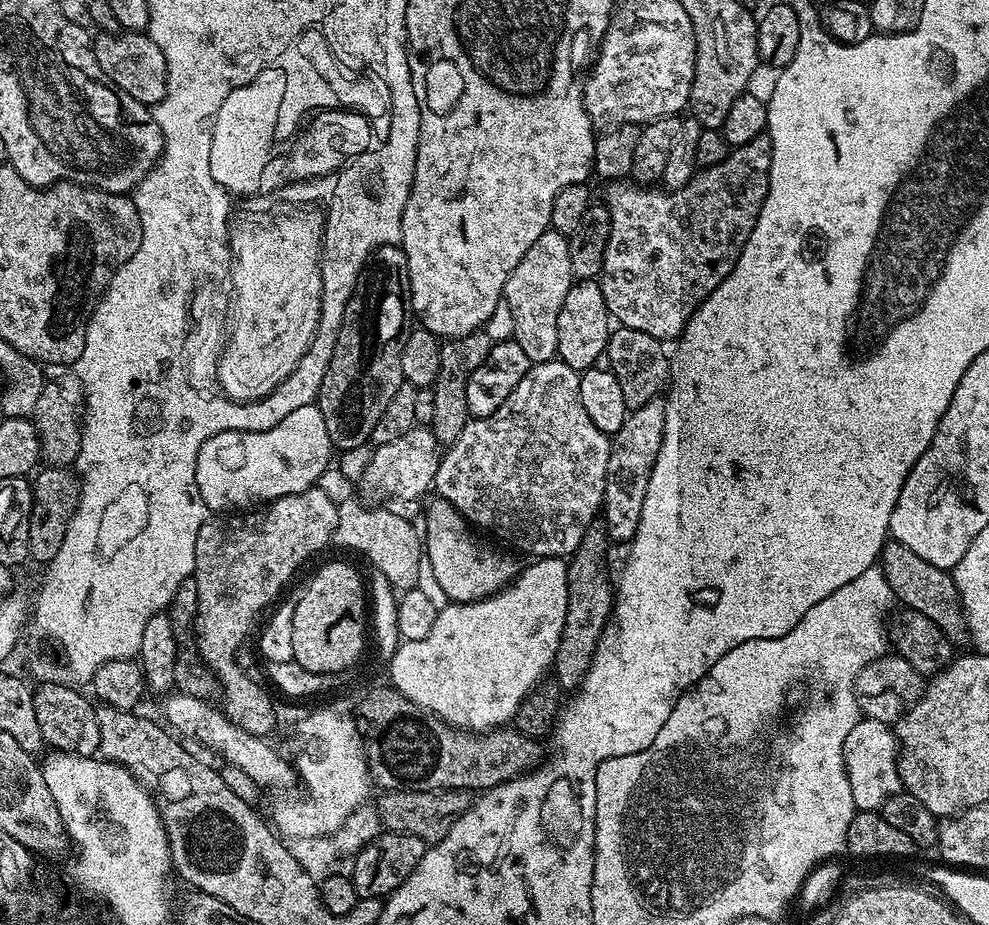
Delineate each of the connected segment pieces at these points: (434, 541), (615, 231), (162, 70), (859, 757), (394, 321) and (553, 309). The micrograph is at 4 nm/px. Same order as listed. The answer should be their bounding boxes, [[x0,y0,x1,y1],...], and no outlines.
[[422,497,518,604],[598,134,772,342],[91,30,168,106],[844,718,902,812],[318,244,410,450],[504,232,574,364]]

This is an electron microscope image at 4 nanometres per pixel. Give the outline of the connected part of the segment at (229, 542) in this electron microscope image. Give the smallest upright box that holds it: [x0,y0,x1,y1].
[194,486,338,737]

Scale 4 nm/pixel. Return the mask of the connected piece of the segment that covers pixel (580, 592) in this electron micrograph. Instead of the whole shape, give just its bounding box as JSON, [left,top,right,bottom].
[554,522,614,690]

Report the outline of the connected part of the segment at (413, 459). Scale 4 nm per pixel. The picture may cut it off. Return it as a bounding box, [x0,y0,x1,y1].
[363,426,442,500]

